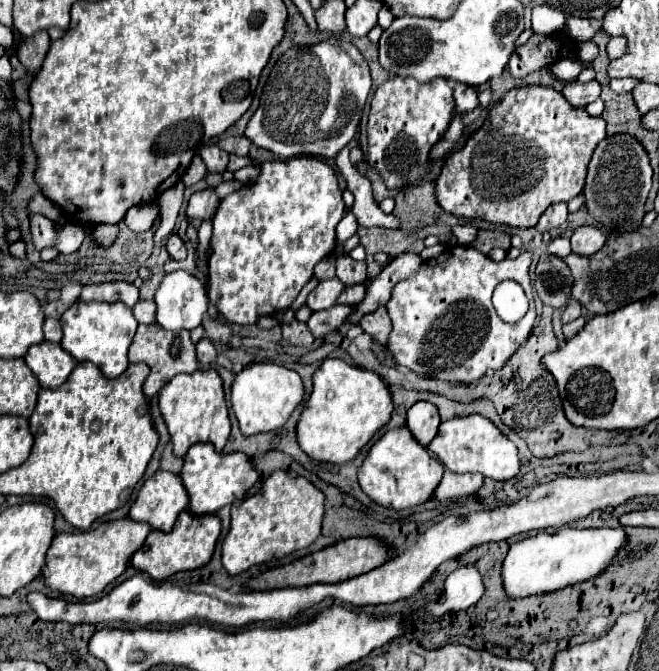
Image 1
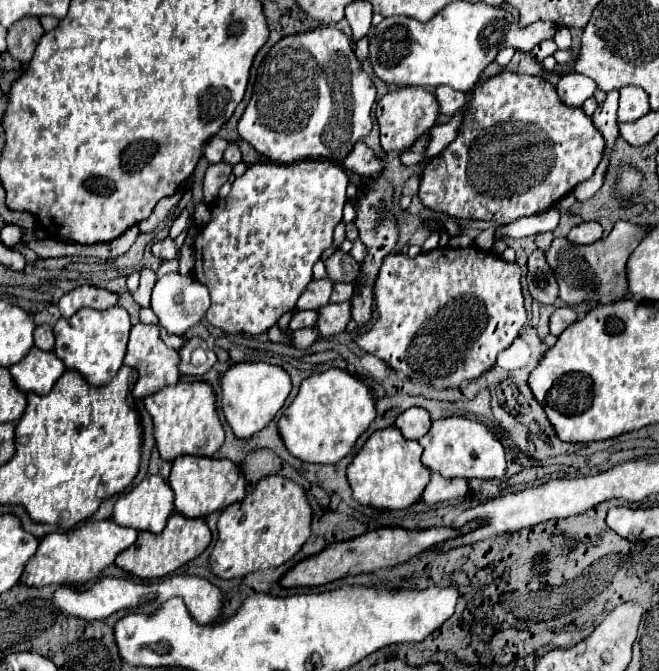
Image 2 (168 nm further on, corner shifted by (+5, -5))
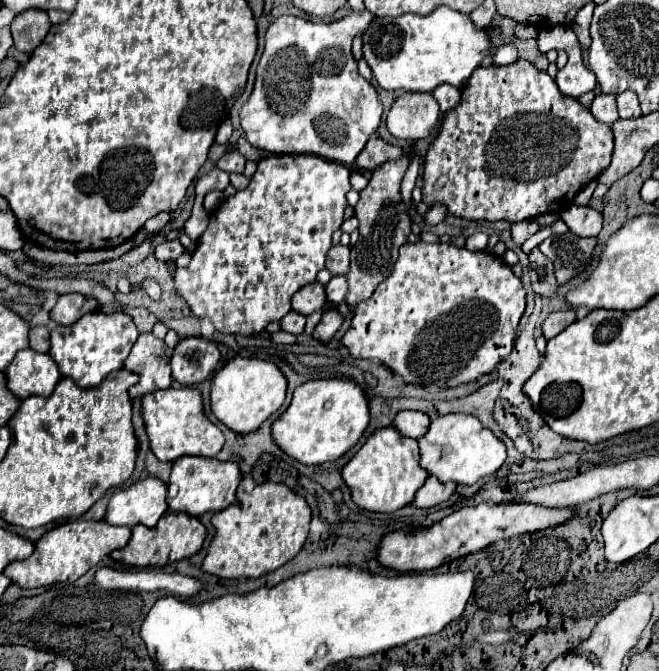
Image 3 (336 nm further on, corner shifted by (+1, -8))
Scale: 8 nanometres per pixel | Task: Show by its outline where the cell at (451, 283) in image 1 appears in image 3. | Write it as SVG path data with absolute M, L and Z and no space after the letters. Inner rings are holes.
M423 241L419 245L407 243L407 245L403 245L399 249L399 257L395 261L395 267L393 267L391 275L377 285L375 293L367 301L357 305L357 309L353 313L351 327L343 335L341 341L349 349L351 357L355 357L355 359L379 359L393 373L401 375L405 383L415 383L415 385L421 385L421 387L427 387L427 389L445 389L445 387L457 387L461 383L475 381L477 377L481 377L485 373L491 373L497 367L497 363L501 363L511 353L523 311L525 311L525 287L523 287L523 281L507 265L503 265L499 261L499 257L495 257L495 255L491 255L487 251L469 251L465 247L457 249L455 245L449 245L449 243L433 243L433 245L423 243Z

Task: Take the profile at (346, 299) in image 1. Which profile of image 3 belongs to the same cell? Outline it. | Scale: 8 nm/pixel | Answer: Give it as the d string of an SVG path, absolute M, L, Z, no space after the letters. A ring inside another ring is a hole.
M331 277L331 281L325 285L327 301L329 301L331 305L343 303L347 291L349 291L349 287L347 287L347 279L345 279L345 277Z

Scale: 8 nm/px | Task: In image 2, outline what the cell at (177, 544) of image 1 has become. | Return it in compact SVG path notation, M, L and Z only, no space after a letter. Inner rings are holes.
M173 512L165 524L165 530L159 534L151 532L139 532L135 544L131 544L125 552L121 552L115 560L115 564L143 580L153 580L153 578L163 578L175 568L187 564L189 560L197 558L211 542L211 530L205 524L203 518L185 518L177 512Z

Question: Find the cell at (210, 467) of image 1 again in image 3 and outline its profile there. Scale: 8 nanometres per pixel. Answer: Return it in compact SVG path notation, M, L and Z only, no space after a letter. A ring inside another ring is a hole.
M179 457L173 463L173 471L171 471L171 481L173 485L177 485L177 495L175 497L167 497L169 509L175 513L187 513L193 517L201 517L207 511L221 511L227 509L229 505L233 505L235 501L235 493L241 481L241 471L237 467L237 463L223 463L217 459L207 459L207 457Z

